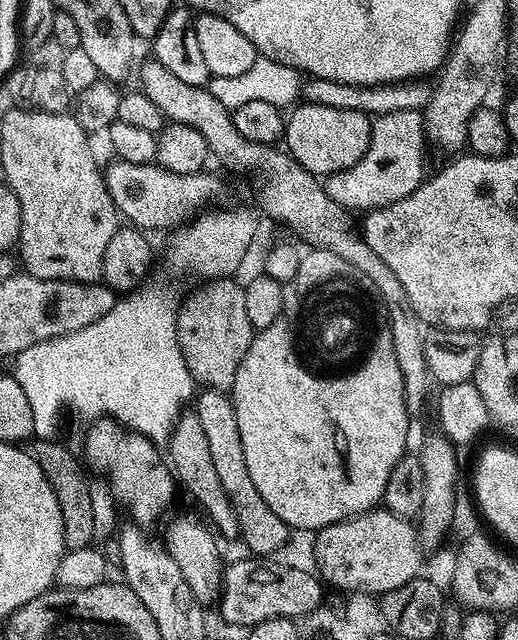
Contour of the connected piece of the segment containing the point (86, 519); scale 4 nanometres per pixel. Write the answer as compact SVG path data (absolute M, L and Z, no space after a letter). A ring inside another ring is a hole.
M35 436L33 439L27 440L24 445L26 454L28 454L32 459L36 459L36 463L40 467L40 471L44 471L44 475L48 479L48 483L52 487L52 491L56 495L56 503L60 503L60 519L64 519L64 543L66 544L67 549L88 549L91 548L95 544L94 536L98 533L98 517L96 514L94 514L94 497L92 494L90 494L90 481L88 478L86 478L87 470L84 468L83 462L80 460L78 462L78 457L76 454L73 453L72 450L69 449L66 445L61 445L60 442L58 442L58 439L51 439L49 437L40 437Z

